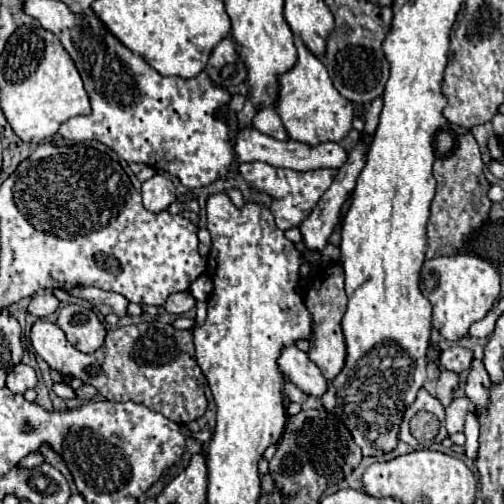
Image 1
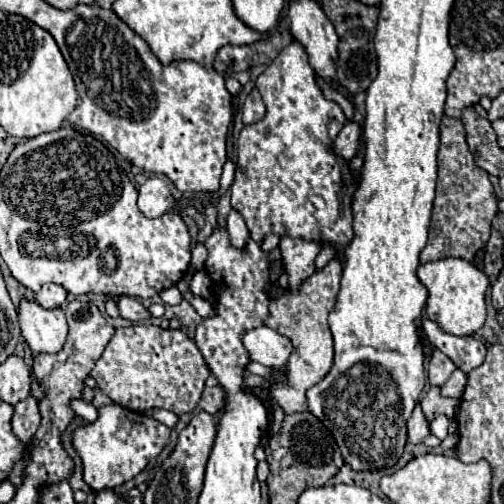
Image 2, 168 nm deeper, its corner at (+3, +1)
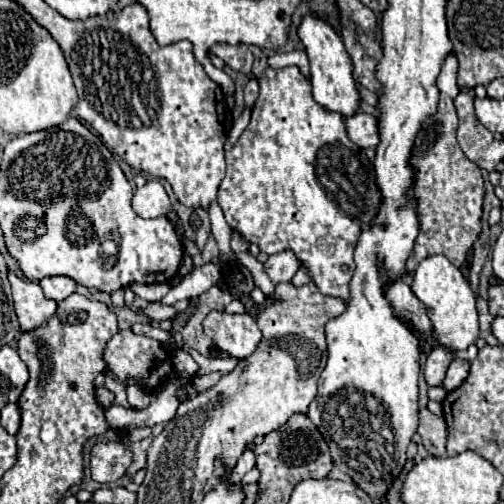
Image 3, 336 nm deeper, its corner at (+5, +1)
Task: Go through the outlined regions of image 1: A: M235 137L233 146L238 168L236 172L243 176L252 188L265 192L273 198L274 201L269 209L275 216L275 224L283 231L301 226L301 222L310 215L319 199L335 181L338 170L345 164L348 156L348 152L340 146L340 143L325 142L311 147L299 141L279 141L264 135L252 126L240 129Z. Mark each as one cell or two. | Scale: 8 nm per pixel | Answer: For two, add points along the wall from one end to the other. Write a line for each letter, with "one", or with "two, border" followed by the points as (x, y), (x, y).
A: two, border (237, 164), (259, 161), (297, 171), (315, 168), (337, 170)

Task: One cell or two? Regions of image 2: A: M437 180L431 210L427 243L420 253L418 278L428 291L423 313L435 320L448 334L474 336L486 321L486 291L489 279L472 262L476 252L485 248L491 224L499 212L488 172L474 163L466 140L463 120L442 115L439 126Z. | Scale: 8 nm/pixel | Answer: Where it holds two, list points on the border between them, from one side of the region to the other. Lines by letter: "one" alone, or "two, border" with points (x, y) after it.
A: two, border (471, 262), (461, 257), (448, 256), (442, 259), (419, 263)

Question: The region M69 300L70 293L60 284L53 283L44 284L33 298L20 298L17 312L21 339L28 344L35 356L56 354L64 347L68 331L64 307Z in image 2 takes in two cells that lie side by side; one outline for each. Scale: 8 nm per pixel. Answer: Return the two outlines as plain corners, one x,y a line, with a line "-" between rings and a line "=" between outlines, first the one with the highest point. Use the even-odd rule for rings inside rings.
47,283
35,292
33,297
43,308
52,309
65,307
70,300
70,293
60,284
=
20,298
17,312
21,339
35,356
52,355
64,347
67,338
65,309
47,309
34,298

